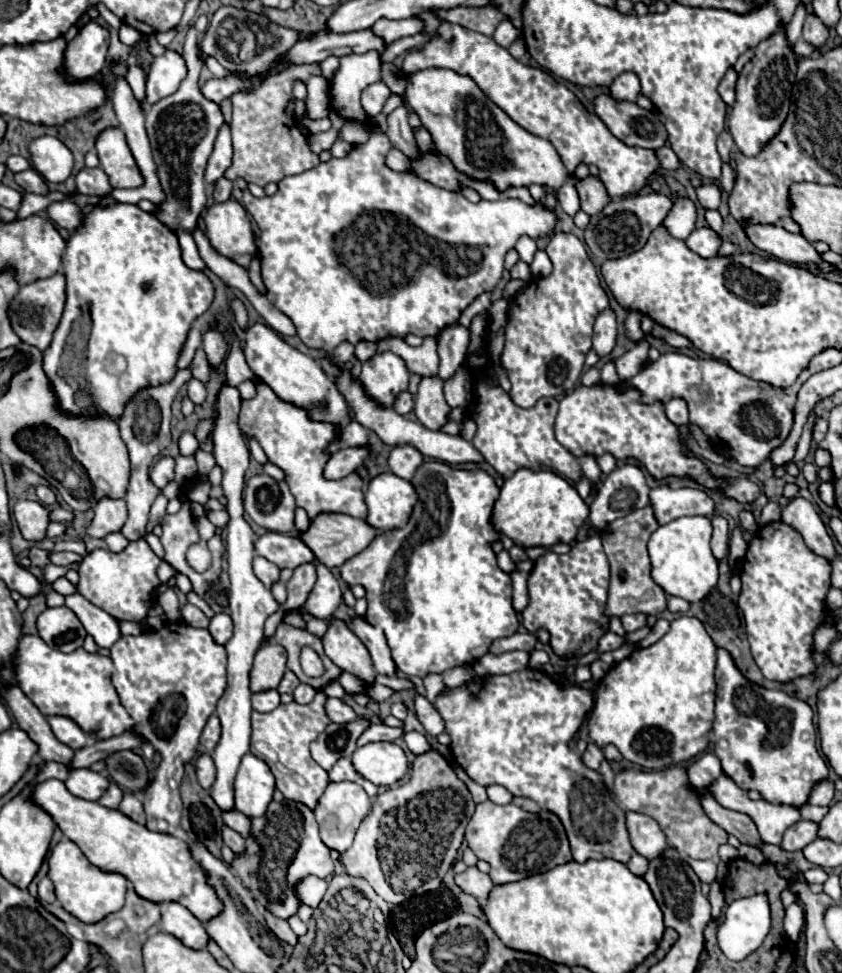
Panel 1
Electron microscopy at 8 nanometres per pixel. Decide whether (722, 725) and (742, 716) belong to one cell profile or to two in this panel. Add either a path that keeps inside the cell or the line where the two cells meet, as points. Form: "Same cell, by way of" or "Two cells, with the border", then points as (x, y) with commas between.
Same cell, by way of (734, 725)

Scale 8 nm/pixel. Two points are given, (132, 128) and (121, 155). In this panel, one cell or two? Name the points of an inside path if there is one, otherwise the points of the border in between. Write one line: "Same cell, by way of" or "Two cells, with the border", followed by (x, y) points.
Two cells, with the border (113, 190), (140, 188), (145, 183), (141, 169), (127, 144), (127, 139), (123, 131), (118, 127)

